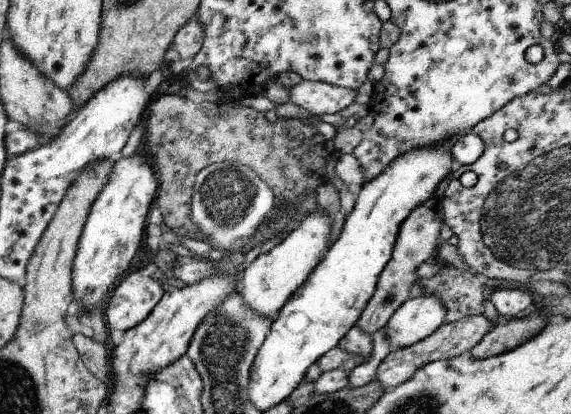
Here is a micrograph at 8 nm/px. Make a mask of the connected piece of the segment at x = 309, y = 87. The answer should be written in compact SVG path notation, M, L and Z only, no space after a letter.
M304 79L290 88L290 102L308 110L313 116L336 114L353 104L356 96L357 89Z

